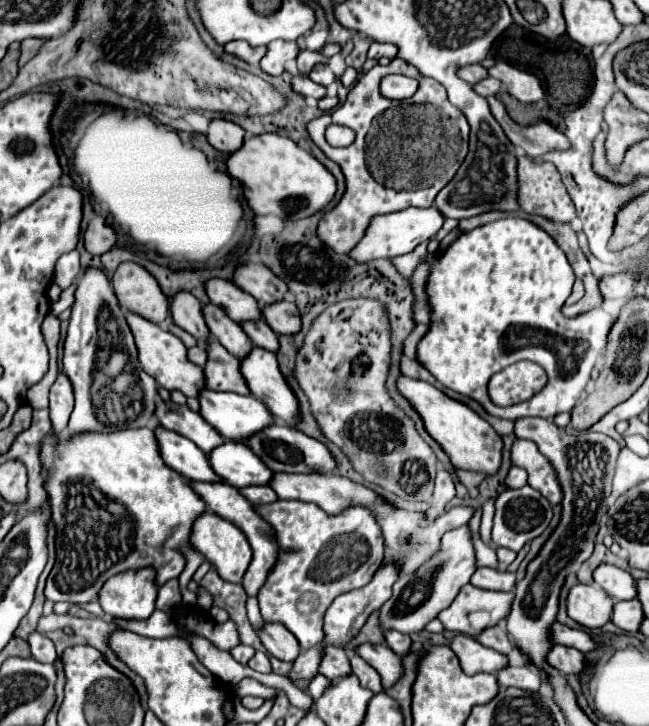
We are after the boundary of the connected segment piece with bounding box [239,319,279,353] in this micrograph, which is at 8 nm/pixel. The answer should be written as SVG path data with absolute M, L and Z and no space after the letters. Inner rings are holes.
M255 319L255 321L243 321L239 323L241 329L247 333L247 337L257 345L263 347L267 351L277 351L279 349L279 341L277 341L277 333L271 331L271 327L267 325L265 319Z

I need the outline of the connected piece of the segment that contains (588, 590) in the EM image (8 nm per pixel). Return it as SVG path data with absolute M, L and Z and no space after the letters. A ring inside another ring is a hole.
M577 583L567 595L567 615L583 627L603 627L611 619L611 611L611 597L595 585Z

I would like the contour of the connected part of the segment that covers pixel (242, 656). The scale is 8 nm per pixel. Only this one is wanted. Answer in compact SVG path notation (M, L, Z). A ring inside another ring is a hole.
M235 645L235 647L233 647L229 653L233 655L233 659L235 659L235 661L239 661L239 663L247 665L247 661L249 661L249 659L255 655L255 649L245 647L245 645Z

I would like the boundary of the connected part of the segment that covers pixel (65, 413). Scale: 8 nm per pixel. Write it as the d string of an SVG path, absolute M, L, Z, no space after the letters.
M65 373L57 377L57 381L51 387L49 395L49 409L51 409L51 423L55 433L63 433L69 421L69 415L73 411L73 387Z

